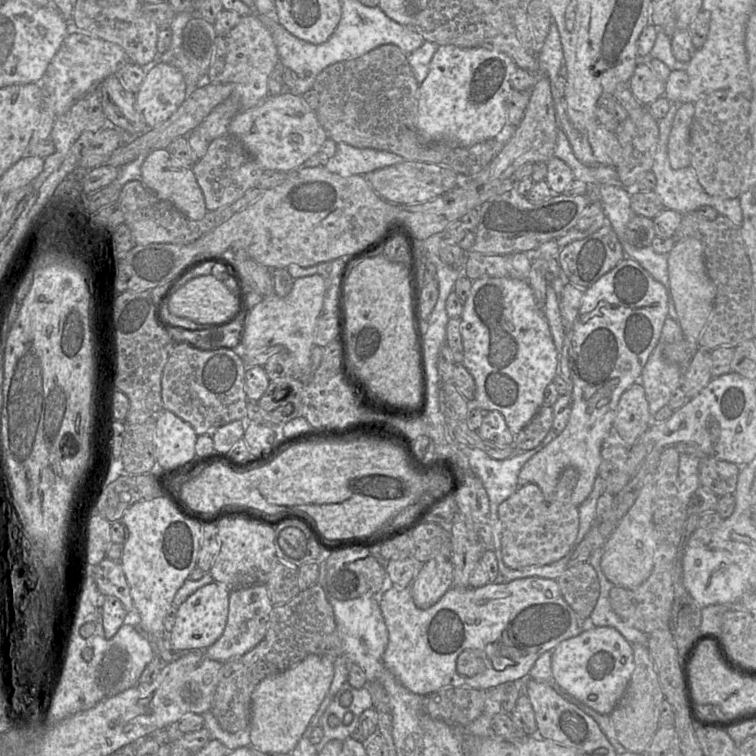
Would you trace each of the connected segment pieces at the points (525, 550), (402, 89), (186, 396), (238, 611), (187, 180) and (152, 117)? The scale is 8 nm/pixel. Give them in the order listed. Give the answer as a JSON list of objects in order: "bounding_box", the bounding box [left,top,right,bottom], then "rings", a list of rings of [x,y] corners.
[{"bounding_box":[498,468,579,569],"rings":[[[565,468],[559,476],[554,498],[546,501],[534,483],[520,486],[498,507],[501,522],[501,557],[511,569],[548,565],[565,557],[575,545],[579,530],[578,508],[571,501],[578,473]]]},{"bounding_box":[302,44,503,177],"rings":[[[384,44],[358,58],[327,66],[302,98],[315,111],[328,138],[337,143],[390,151],[405,160],[447,166],[462,177],[483,170],[501,151],[503,144],[489,139],[462,146],[426,139],[416,126],[418,89],[419,83],[408,62],[408,54],[394,44]]]},{"bounding_box":[161,343,248,435],"rings":[[[174,343],[162,371],[161,396],[163,409],[167,409],[188,423],[197,435],[210,435],[223,425],[246,419],[248,398],[245,392],[246,364],[238,354],[238,348],[200,350],[187,343]]]},{"bounding_box":[203,584,274,663],"rings":[[[265,584],[234,588],[229,594],[229,609],[225,629],[220,638],[203,650],[213,660],[225,663],[254,648],[265,636],[274,605]]]},{"bounding_box":[141,148,208,220],"rings":[[[167,148],[154,149],[148,153],[141,167],[141,181],[158,197],[173,204],[191,220],[201,220],[208,212],[192,166],[183,166]]]},{"bounding_box":[136,62,187,127],"rings":[[[159,62],[146,69],[144,80],[136,93],[137,110],[148,127],[166,121],[187,97],[182,71]]]}]

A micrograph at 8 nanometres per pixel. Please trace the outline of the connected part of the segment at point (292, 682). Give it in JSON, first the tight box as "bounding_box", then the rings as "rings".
{"bounding_box":[250,655,335,755],"rings":[[[309,655],[295,666],[263,679],[254,689],[251,702],[250,747],[269,755],[287,755],[292,752],[311,719],[327,695],[334,677],[335,658],[326,655]]]}

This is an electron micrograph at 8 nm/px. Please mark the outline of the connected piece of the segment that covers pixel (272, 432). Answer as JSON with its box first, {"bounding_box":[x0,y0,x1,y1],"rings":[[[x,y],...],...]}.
{"bounding_box":[243,419,284,456],"rings":[[[246,419],[243,439],[251,456],[267,456],[284,440],[282,427],[267,427]]]}

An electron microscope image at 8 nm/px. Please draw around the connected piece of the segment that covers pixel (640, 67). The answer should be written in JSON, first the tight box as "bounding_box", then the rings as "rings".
{"bounding_box":[628,62,665,107],"rings":[[[647,62],[637,64],[628,87],[635,99],[645,107],[665,93],[665,82],[658,78]]]}

